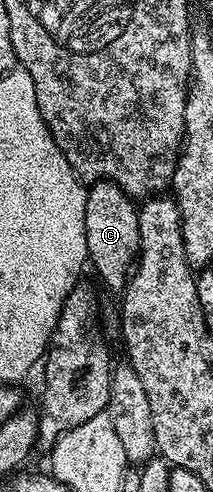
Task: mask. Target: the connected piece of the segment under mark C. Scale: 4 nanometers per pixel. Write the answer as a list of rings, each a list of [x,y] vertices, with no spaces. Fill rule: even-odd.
[[[97,180],[88,188],[86,194],[86,250],[90,268],[93,268],[110,287],[116,288],[116,290],[123,289],[124,285],[128,283],[128,277],[132,275],[132,269],[140,251],[139,217],[140,213],[133,197],[127,196],[114,182]]]

